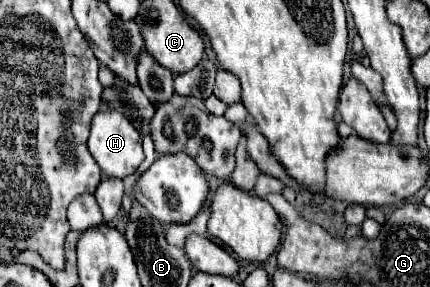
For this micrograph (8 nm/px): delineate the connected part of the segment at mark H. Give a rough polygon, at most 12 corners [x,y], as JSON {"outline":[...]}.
{"outline":[[117,110],[91,122],[89,152],[109,178],[131,176],[141,134]]}

